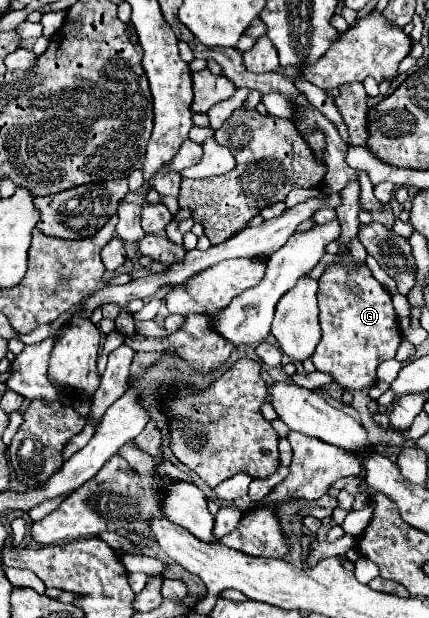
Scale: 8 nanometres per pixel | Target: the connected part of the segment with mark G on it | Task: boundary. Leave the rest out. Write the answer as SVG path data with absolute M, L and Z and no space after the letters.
M342 253L340 261L328 265L320 277L318 307L322 315L322 341L312 355L316 371L330 373L344 389L372 387L376 367L392 359L402 341L390 293L372 277L366 263L358 263L348 253Z

